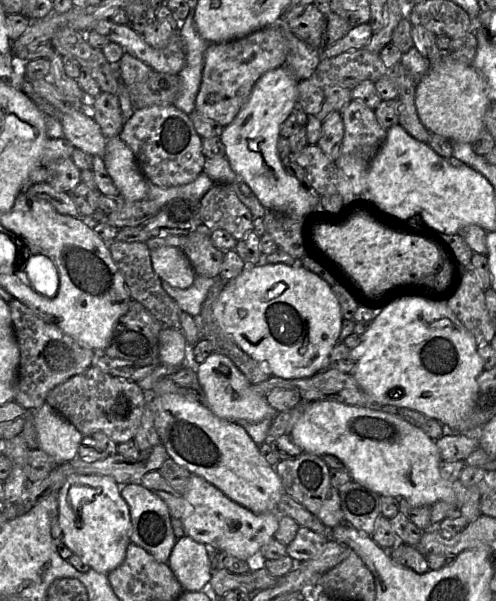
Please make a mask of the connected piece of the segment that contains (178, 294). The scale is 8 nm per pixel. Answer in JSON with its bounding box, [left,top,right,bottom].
[162,275,216,319]

